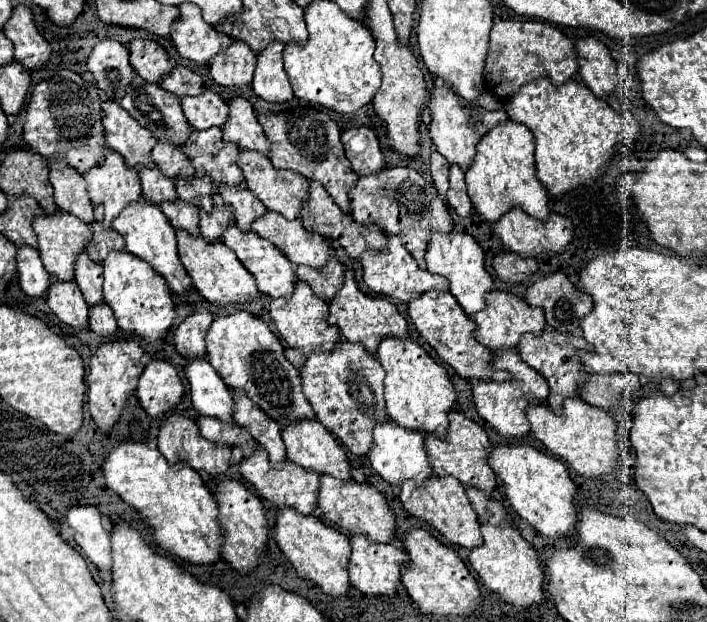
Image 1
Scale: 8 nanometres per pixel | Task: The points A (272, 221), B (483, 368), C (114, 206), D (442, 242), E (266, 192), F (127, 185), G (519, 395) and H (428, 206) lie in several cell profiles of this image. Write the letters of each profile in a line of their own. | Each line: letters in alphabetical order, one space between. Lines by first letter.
A
B
C F
D
E
G
H

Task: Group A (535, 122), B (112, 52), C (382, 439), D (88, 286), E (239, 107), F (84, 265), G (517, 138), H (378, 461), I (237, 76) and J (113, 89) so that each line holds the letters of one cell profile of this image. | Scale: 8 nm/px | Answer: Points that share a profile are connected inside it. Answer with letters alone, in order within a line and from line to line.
A
B J
C H
D F
E
G
I

